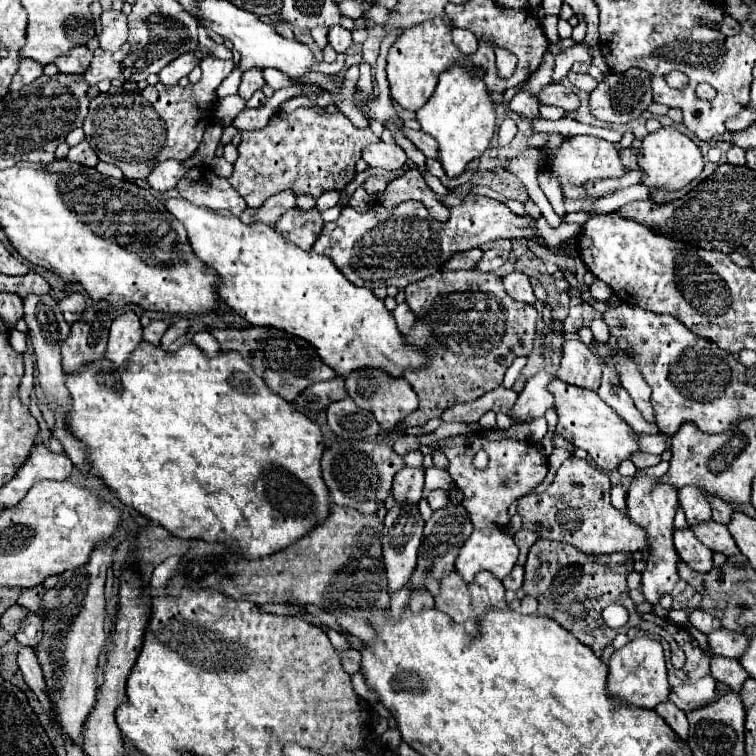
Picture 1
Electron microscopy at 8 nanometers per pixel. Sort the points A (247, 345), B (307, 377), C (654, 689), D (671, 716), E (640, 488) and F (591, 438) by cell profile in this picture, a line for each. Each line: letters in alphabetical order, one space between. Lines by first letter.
A B
C
D
E
F

